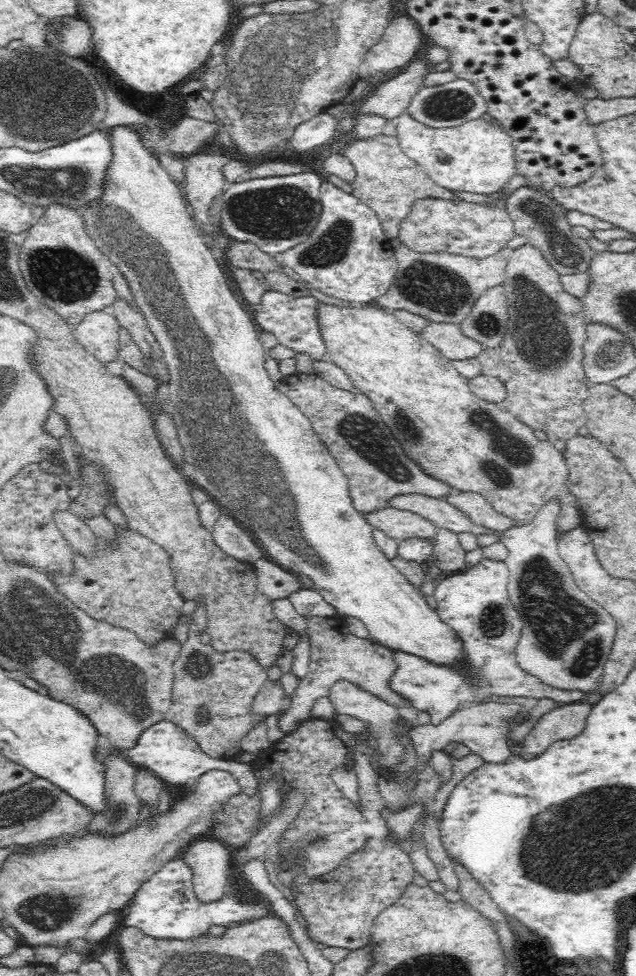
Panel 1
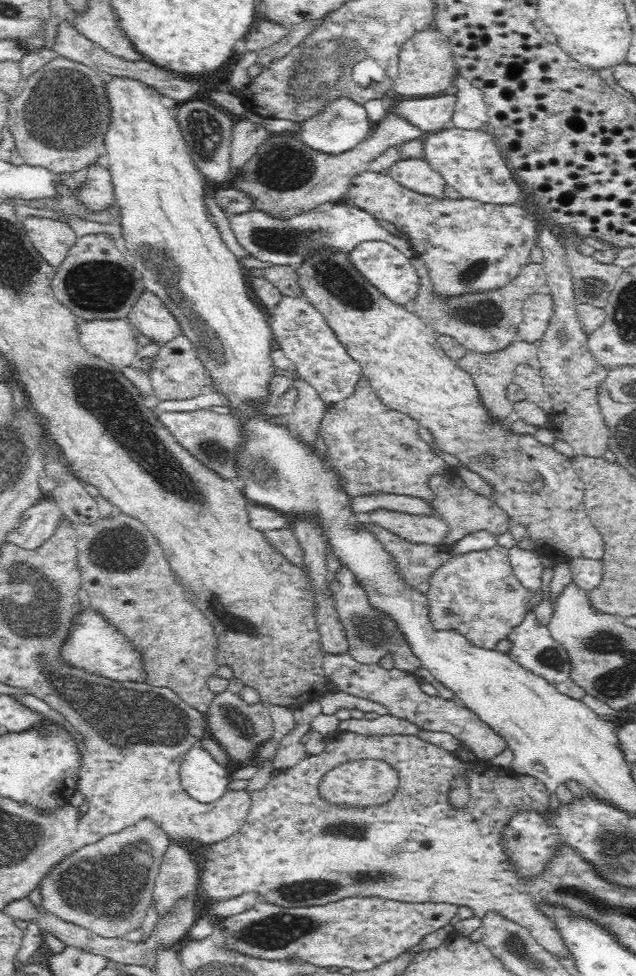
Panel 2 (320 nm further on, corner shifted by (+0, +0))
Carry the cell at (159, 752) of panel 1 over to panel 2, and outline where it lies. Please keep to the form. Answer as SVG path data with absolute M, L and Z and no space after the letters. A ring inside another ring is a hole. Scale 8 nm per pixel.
M200 745L187 748L178 766L182 789L197 802L211 802L226 794L230 770L223 768Z

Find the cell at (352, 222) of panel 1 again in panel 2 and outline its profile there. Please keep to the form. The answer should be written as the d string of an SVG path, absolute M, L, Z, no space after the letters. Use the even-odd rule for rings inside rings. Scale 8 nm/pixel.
M380 239L361 240L346 253L346 261L353 267L367 284L376 288L396 305L406 306L418 294L419 277L410 260L392 244Z

